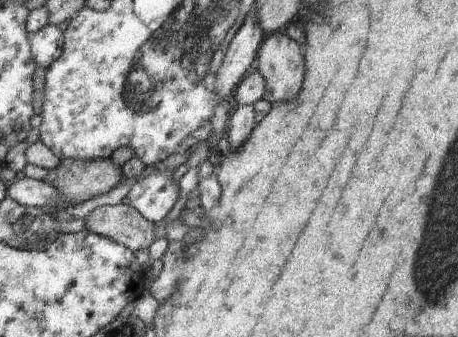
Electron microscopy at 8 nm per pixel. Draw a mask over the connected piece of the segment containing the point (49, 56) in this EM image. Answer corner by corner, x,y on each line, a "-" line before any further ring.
46,24
40,31
30,34
31,52
38,66
48,68
63,52
64,36
58,26

